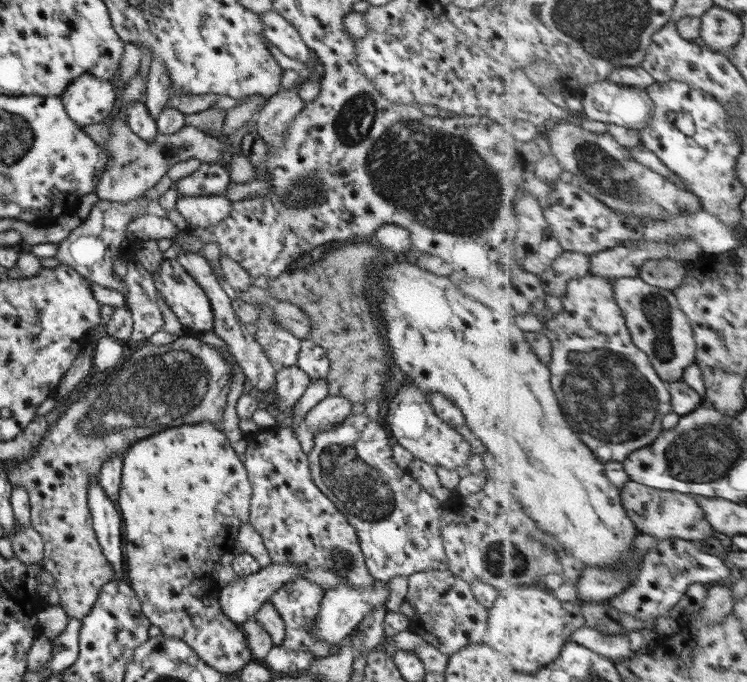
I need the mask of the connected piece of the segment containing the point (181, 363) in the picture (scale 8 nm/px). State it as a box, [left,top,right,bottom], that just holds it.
[1,333,231,621]

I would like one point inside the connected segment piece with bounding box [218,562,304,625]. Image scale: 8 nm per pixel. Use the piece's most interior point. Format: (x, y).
(239, 600)

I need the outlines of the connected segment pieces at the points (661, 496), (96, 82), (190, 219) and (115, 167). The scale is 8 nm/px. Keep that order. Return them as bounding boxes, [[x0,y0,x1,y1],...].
[[621,480,713,541],[59,73,115,126],[175,195,230,228],[94,72,228,204]]

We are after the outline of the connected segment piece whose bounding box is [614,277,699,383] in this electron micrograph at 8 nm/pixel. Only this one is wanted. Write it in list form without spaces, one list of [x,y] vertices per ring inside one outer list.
[[[641,277],[615,279],[614,291],[634,343],[650,356],[658,376],[667,383],[683,381],[685,368],[695,365],[699,359],[698,345],[691,319],[680,307],[675,293],[649,284]]]

